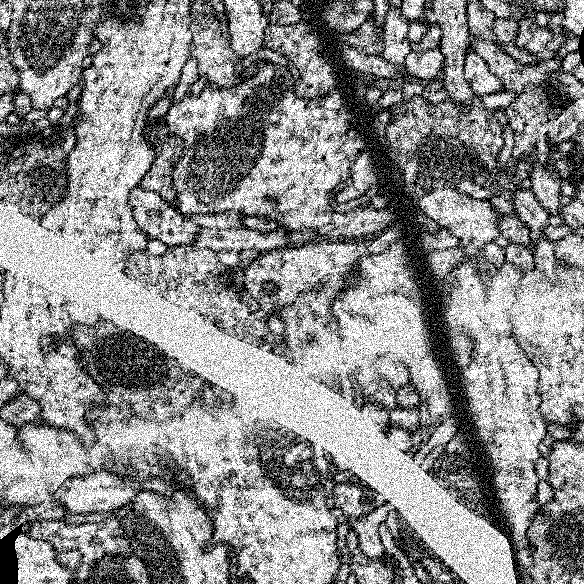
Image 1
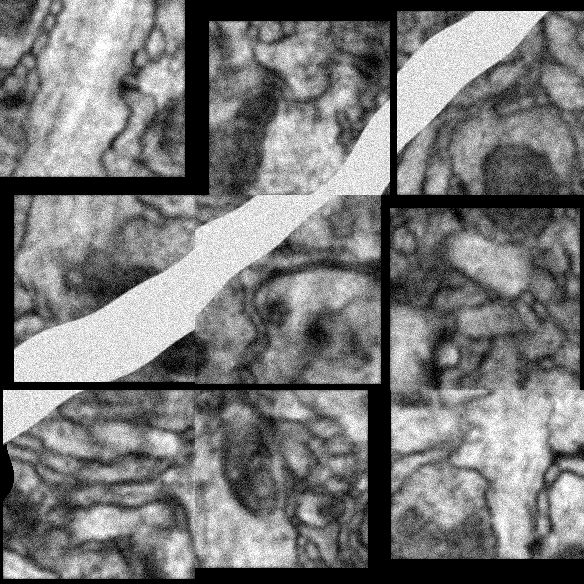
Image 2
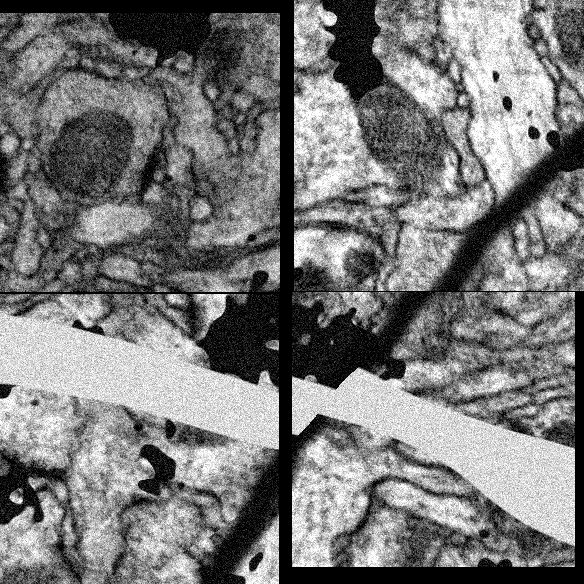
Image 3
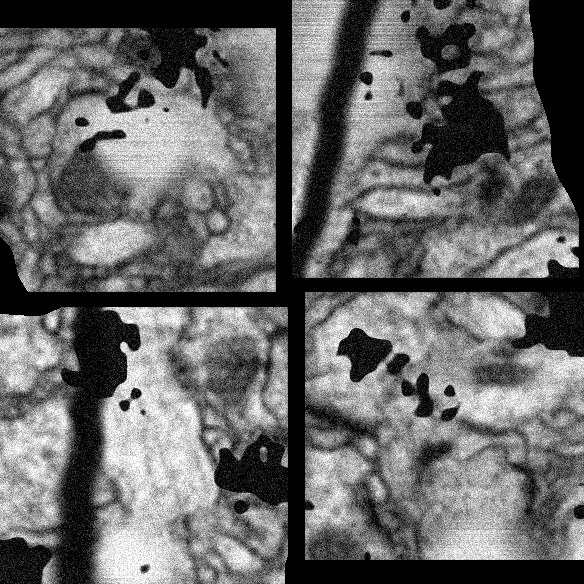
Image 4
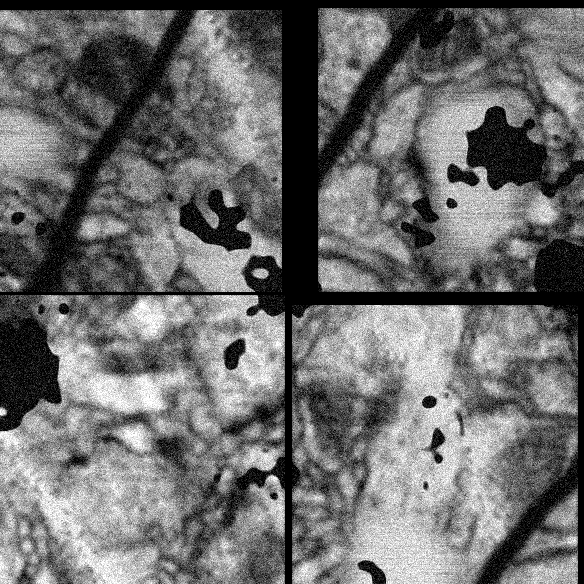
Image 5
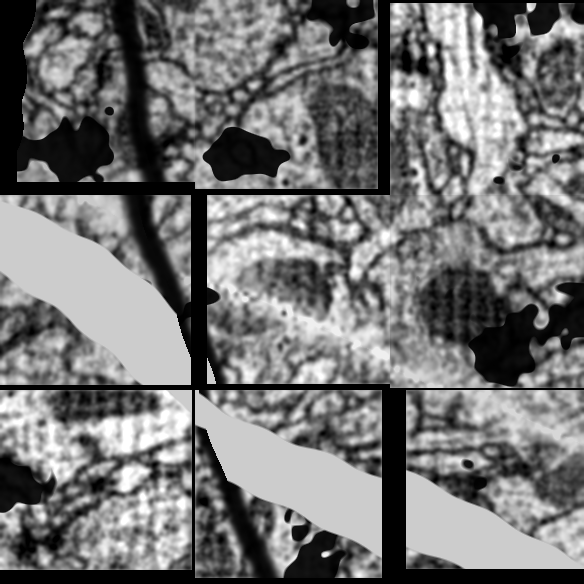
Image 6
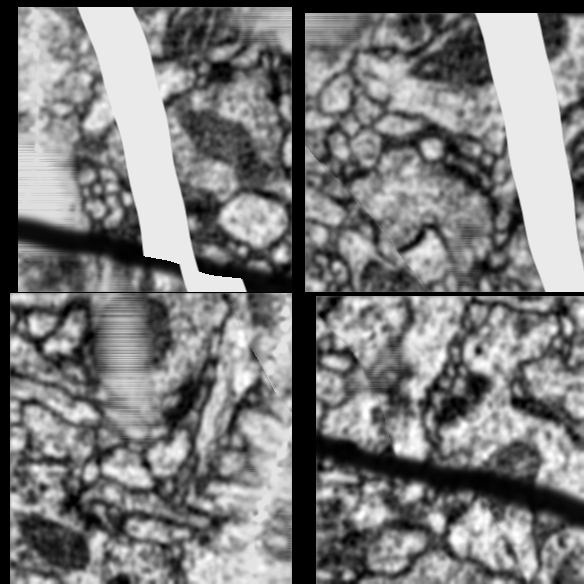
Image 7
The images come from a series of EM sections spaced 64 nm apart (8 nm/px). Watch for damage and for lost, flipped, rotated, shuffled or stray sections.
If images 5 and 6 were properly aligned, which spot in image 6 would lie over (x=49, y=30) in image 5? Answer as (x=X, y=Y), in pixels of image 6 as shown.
(x=528, y=273)

